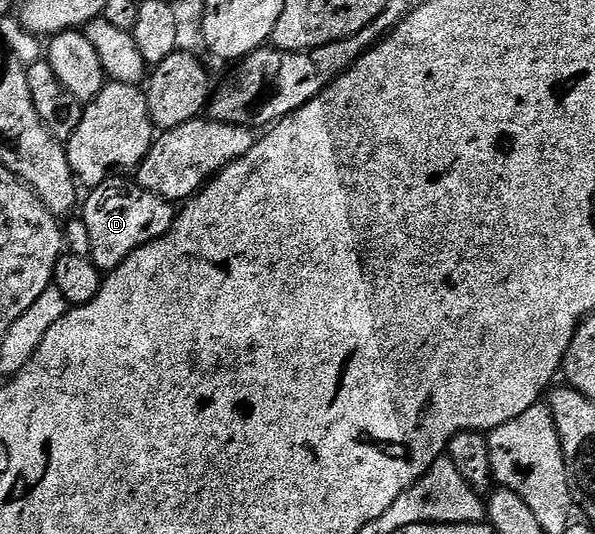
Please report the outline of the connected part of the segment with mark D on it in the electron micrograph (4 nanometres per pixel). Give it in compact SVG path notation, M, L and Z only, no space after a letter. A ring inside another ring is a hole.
M113 182L108 186L92 189L86 200L84 197L83 207L80 209L82 212L79 212L80 219L87 226L87 235L91 238L91 250L88 257L102 274L108 274L118 268L129 255L139 250L139 246L147 246L147 242L155 242L163 238L173 229L173 222L178 213L178 209L170 201L165 200L159 194L151 194L151 190L143 190L135 182L117 183Z

